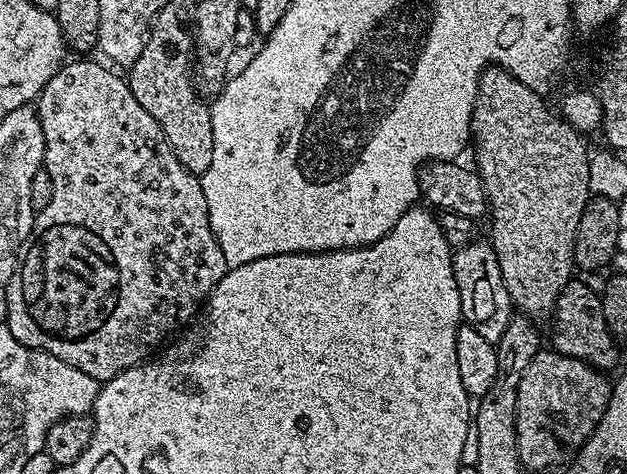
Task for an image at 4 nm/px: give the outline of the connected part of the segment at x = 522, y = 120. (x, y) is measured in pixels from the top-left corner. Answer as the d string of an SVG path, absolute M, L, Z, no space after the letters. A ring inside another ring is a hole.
M488 66L481 75L481 80L477 86L477 96L473 106L473 122L471 124L471 143L477 146L477 163L475 170L481 176L485 186L485 195L489 198L488 214L493 215L493 236L491 242L495 253L499 257L499 269L503 269L503 285L507 285L507 293L511 297L514 308L522 316L530 320L548 320L553 314L553 307L557 303L557 298L562 289L574 278L575 264L573 262L573 246L575 237L579 229L579 217L583 217L583 209L587 201L591 198L588 185L588 167L591 156L590 149L585 148L586 136L582 132L576 131L572 125L565 122L564 118L556 110L553 111L544 103L542 92L533 91L523 81L519 81L510 71L505 71L502 67Z

